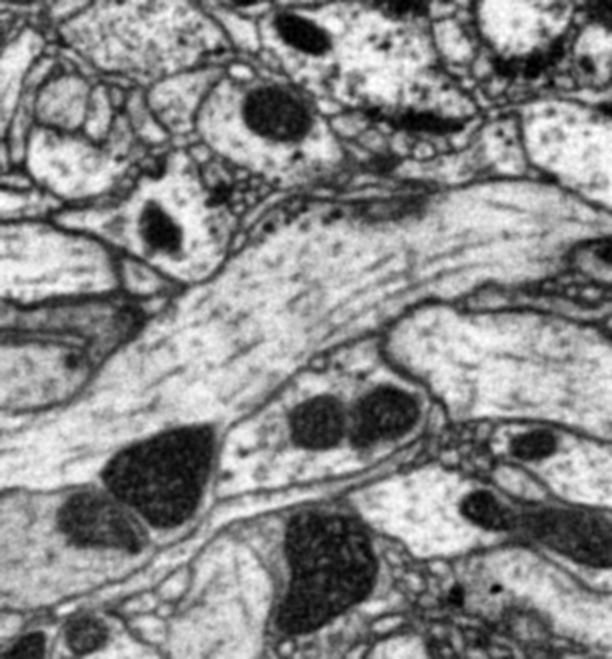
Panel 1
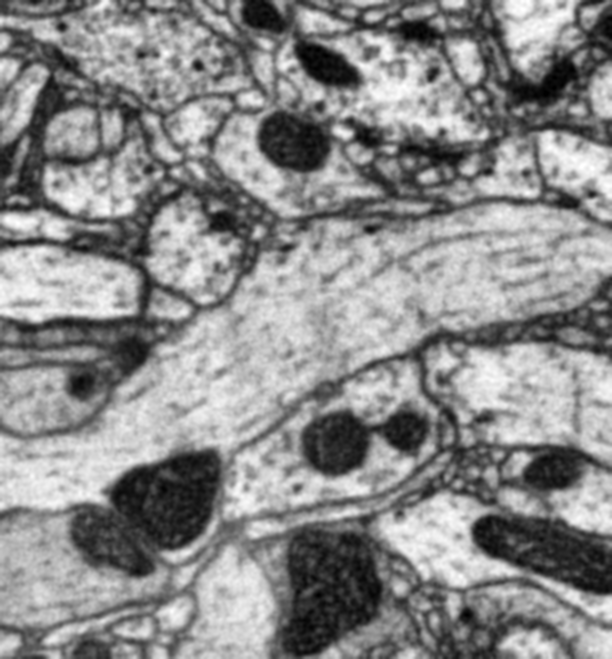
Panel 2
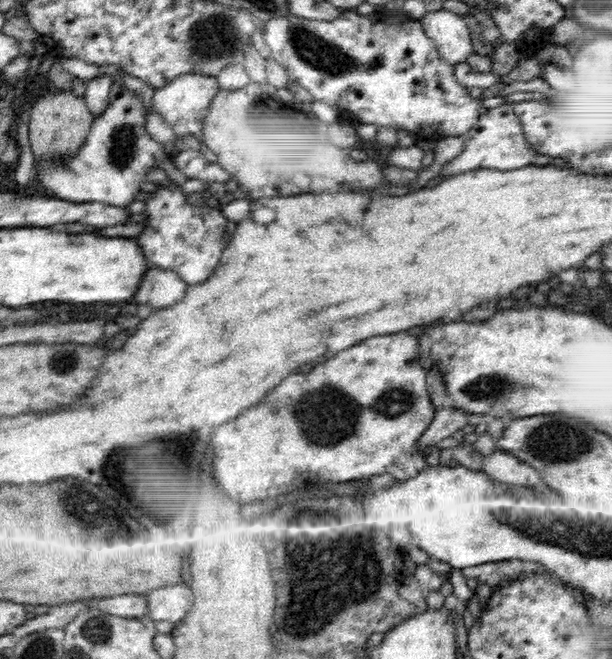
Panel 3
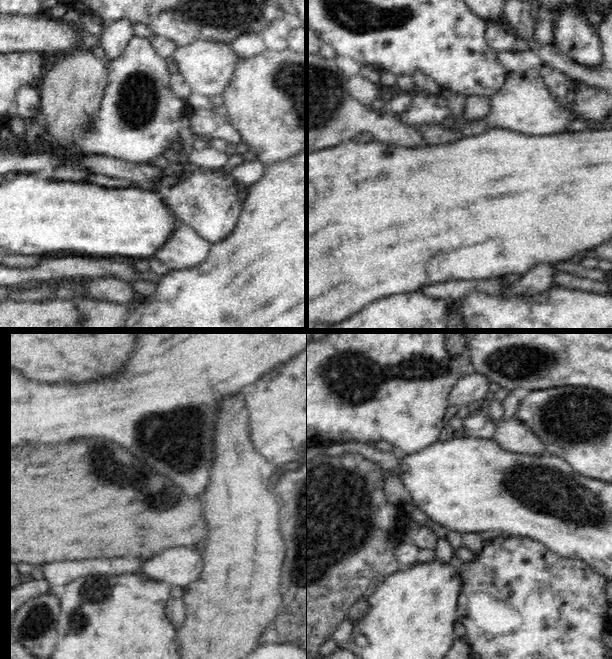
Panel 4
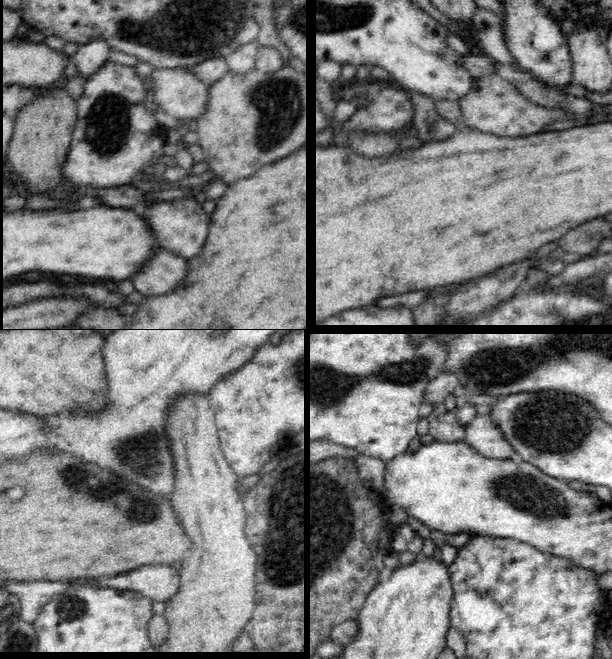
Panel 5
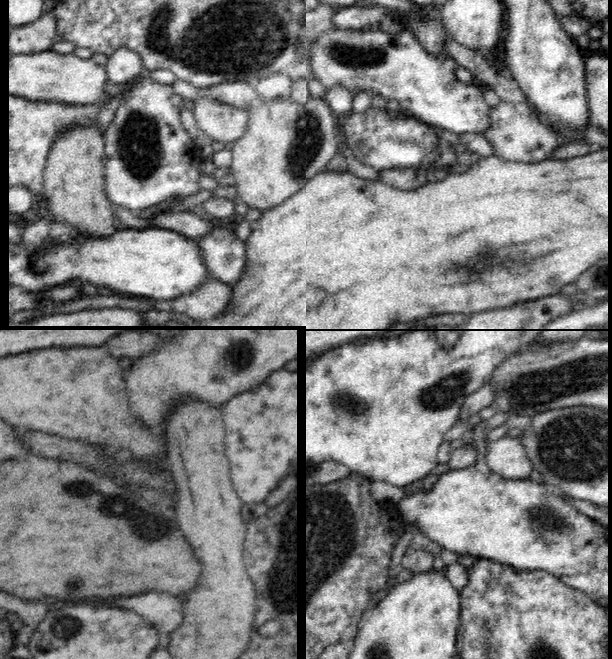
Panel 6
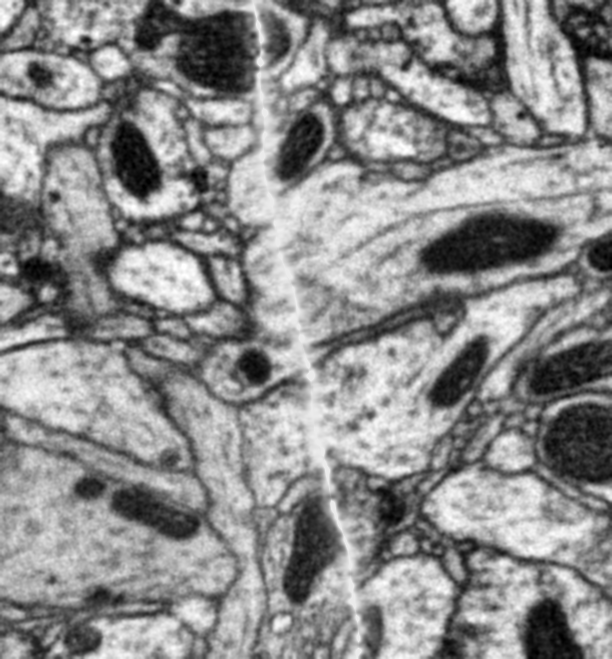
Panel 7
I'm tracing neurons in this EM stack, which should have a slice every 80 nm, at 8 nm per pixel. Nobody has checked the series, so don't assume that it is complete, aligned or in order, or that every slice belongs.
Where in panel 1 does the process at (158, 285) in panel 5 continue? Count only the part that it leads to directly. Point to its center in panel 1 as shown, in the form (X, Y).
(140, 280)

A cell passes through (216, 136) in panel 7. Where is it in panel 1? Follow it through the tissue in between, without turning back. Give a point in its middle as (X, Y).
(175, 100)

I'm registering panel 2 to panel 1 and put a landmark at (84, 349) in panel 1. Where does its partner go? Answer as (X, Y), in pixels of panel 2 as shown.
(92, 371)

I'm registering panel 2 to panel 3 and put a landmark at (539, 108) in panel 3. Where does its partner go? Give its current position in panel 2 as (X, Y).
(556, 136)

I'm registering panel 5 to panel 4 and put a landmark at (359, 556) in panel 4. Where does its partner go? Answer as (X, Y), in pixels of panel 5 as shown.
(349, 569)

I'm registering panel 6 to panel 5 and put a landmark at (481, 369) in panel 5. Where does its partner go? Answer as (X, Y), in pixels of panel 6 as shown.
(507, 393)

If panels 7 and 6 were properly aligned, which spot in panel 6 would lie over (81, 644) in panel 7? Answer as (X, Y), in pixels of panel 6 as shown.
(61, 629)

